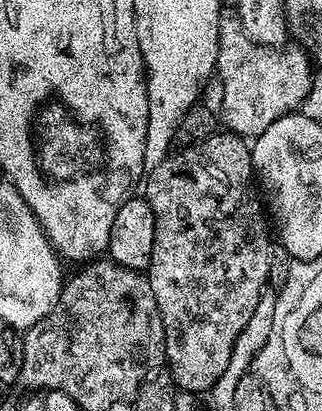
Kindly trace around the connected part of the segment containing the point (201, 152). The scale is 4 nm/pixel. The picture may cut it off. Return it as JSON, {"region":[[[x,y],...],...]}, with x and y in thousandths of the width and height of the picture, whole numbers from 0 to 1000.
{"region":[[[693,316],[568,358],[581,360],[534,367],[519,387],[466,411],[453,431],[450,484],[475,511],[481,567],[475,628],[450,669],[475,696],[494,781],[512,803],[512,886],[531,893],[525,912],[547,946],[643,959],[674,920],[699,910],[711,861],[724,861],[724,832],[736,832],[736,813],[748,813],[761,783],[773,783],[798,725],[832,698],[848,574],[820,499],[798,474],[780,365],[758,333]]]}

